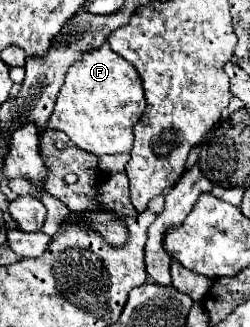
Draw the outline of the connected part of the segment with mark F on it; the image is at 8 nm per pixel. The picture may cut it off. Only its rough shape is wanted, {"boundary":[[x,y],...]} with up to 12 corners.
{"boundary":[[105,42],[67,70],[45,128],[131,152],[145,96]]}

